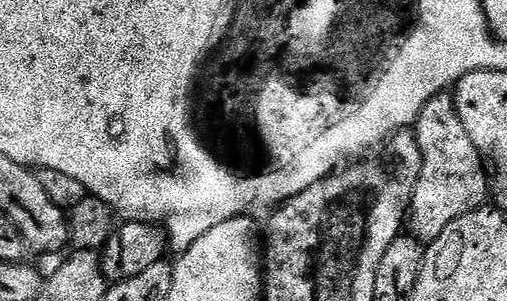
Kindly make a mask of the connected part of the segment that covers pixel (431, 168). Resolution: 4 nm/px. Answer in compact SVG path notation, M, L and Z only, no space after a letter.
M449 92L436 94L419 112L415 123L417 147L421 153L421 170L417 174L417 182L413 186L413 197L409 199L407 211L407 230L412 237L422 244L434 242L455 220L472 210L480 210L491 198L491 178L487 173L487 163L475 148L471 136L467 136L467 128L463 128L463 120L459 120L459 112L453 103L453 95Z

